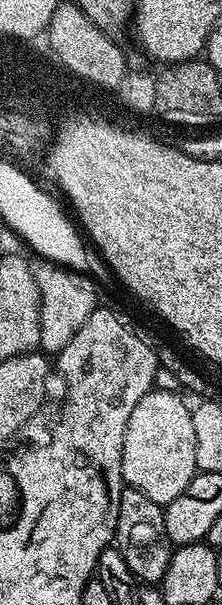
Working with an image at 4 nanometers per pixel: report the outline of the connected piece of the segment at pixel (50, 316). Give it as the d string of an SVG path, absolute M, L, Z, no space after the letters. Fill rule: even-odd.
M34 259L30 261L30 270L36 279L36 287L40 291L40 349L47 355L57 355L61 349L68 347L72 335L88 323L88 315L99 308L99 286L92 276L85 272L66 269L51 261Z

